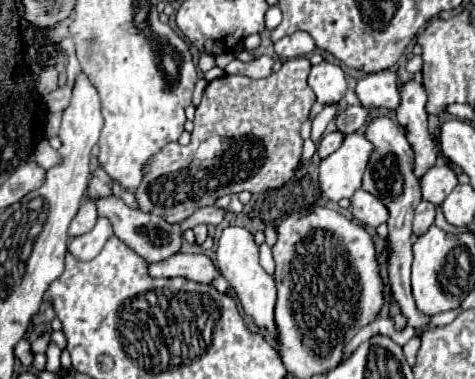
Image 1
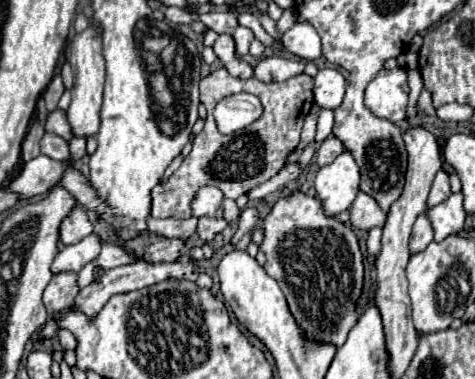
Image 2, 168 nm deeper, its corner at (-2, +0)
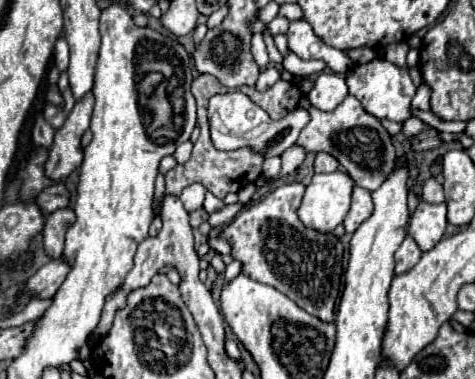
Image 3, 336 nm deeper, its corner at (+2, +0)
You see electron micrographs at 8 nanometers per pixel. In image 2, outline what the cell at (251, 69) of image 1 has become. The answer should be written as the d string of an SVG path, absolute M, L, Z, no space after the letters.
M271 56L271 58L259 60L255 66L255 78L259 78L261 82L267 82L267 84L269 82L283 82L295 74L299 74L299 66L291 58Z

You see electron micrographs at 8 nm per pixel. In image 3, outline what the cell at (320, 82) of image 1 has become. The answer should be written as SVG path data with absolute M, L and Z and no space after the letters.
M321 72L315 80L313 80L313 88L307 94L307 100L313 108L319 110L333 110L337 108L343 98L347 96L347 84L345 78L339 74L327 74Z

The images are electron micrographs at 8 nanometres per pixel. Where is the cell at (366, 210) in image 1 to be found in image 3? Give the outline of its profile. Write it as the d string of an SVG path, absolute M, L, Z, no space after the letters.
M355 186L351 210L343 222L345 232L353 234L355 228L359 228L359 224L363 224L363 220L367 220L367 216L371 216L371 194L365 188Z

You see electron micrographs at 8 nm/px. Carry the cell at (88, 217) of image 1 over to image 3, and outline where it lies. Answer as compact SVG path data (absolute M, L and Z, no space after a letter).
M71 208L55 210L45 220L45 228L43 228L43 238L45 240L43 240L43 244L45 244L45 252L51 258L57 258L57 256L63 254L65 234L67 234L67 228L71 228L73 222L75 222L75 212Z

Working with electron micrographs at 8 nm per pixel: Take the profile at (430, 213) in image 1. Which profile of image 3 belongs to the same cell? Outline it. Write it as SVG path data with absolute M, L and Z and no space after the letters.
M407 234L405 240L401 242L401 246L395 252L395 274L401 274L401 272L407 272L409 268L413 268L419 262L421 254L423 254L421 248Z

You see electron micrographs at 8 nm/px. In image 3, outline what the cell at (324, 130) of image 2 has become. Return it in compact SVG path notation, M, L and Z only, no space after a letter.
M231 90L225 94L215 94L209 100L209 124L211 124L211 140L217 150L237 150L241 146L255 148L257 152L263 152L265 158L269 156L281 156L289 142L295 142L299 138L299 132L309 122L309 112L305 108L297 108L289 112L283 120L273 122L263 108L259 108L249 96L241 94L239 90Z

